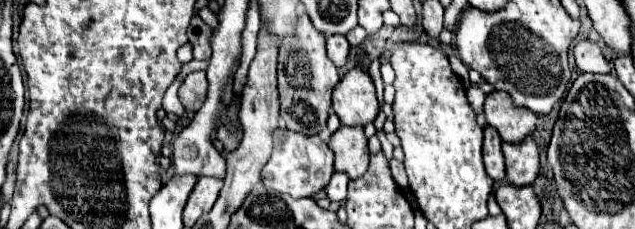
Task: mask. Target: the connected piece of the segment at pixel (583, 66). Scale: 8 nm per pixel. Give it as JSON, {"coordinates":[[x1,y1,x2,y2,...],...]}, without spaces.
{"coordinates":[[583,40,575,46,575,64,581,72,591,72,591,74,609,74,611,68,601,52,601,48,595,42]]}

